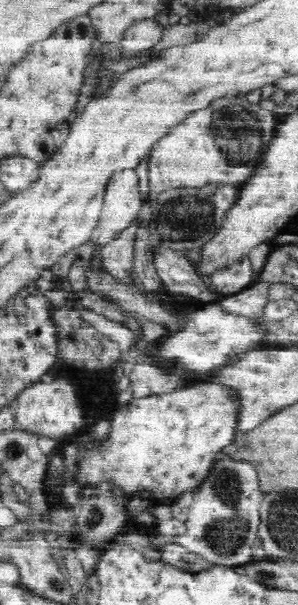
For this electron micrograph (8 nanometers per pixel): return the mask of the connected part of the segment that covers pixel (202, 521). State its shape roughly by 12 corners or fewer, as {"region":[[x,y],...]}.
{"region":[[227,456],[193,495],[175,541],[209,564],[252,558],[263,492]]}

